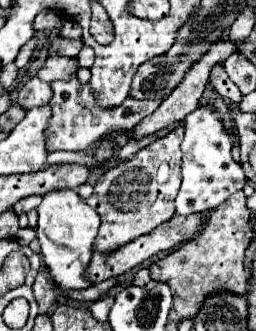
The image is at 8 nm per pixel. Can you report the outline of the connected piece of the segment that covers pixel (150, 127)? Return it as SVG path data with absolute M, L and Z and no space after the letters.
M220 39L218 43L214 43L214 47L210 47L210 51L198 63L194 63L194 67L182 79L182 83L160 103L160 107L152 115L148 115L146 119L142 119L142 123L138 123L138 127L134 127L134 131L128 133L128 139L130 141L140 141L140 139L144 139L148 135L154 135L156 131L160 131L160 129L176 123L176 121L184 121L184 117L198 107L198 99L200 99L200 95L202 95L202 91L204 91L204 87L208 83L208 75L210 75L212 67L218 65L218 63L224 63L224 59L228 59L234 51L236 51L236 45L230 43L230 39Z

